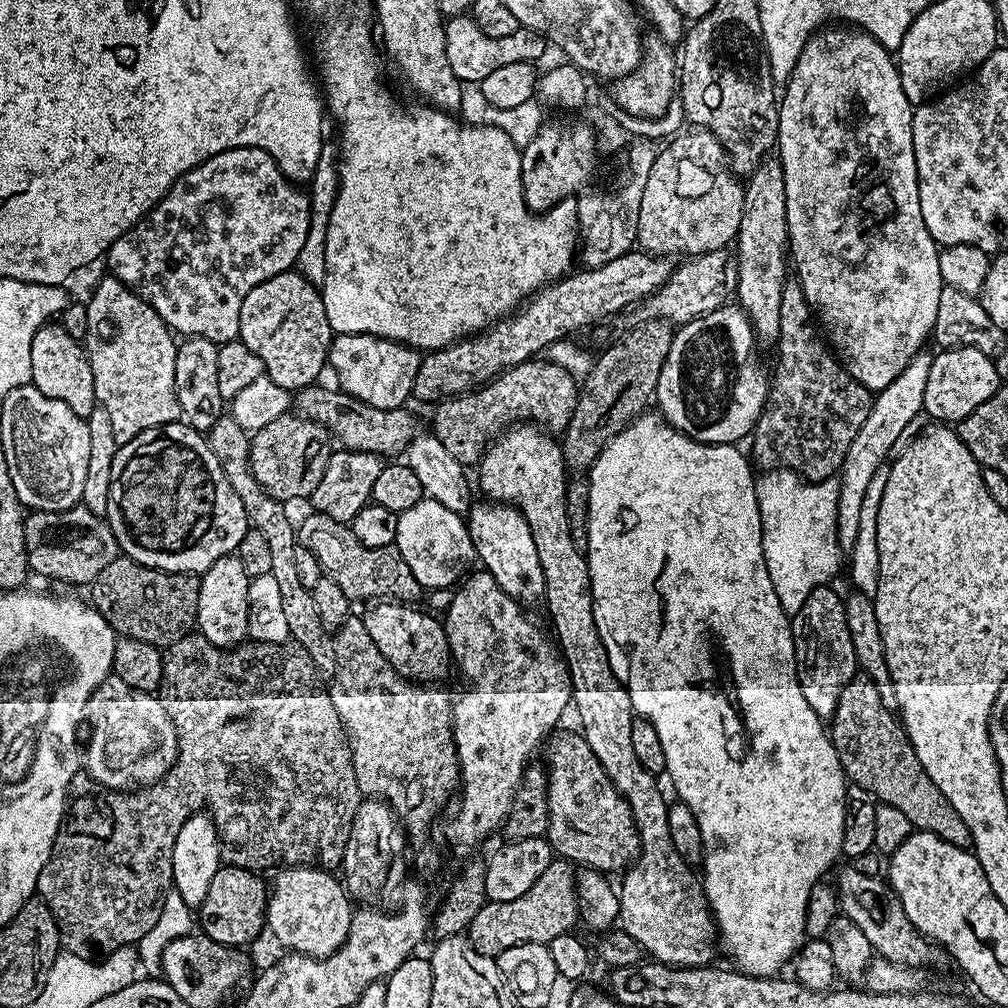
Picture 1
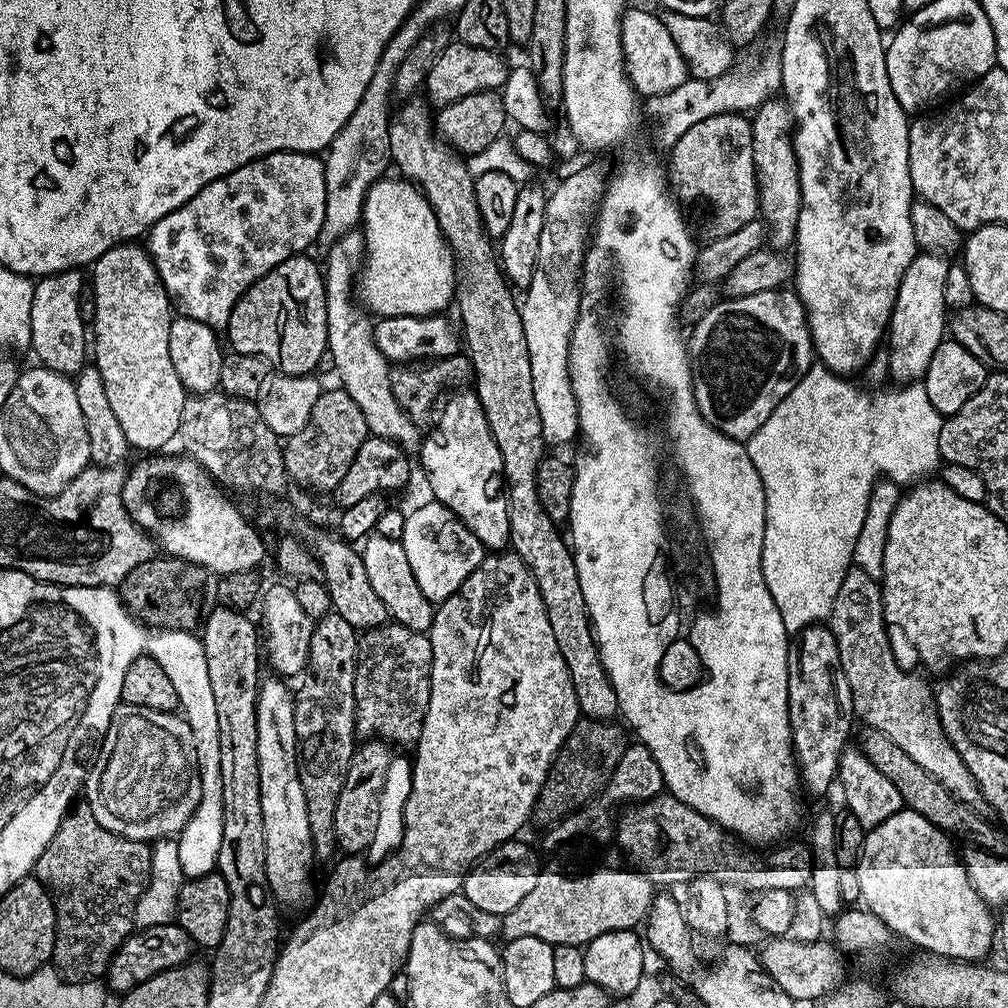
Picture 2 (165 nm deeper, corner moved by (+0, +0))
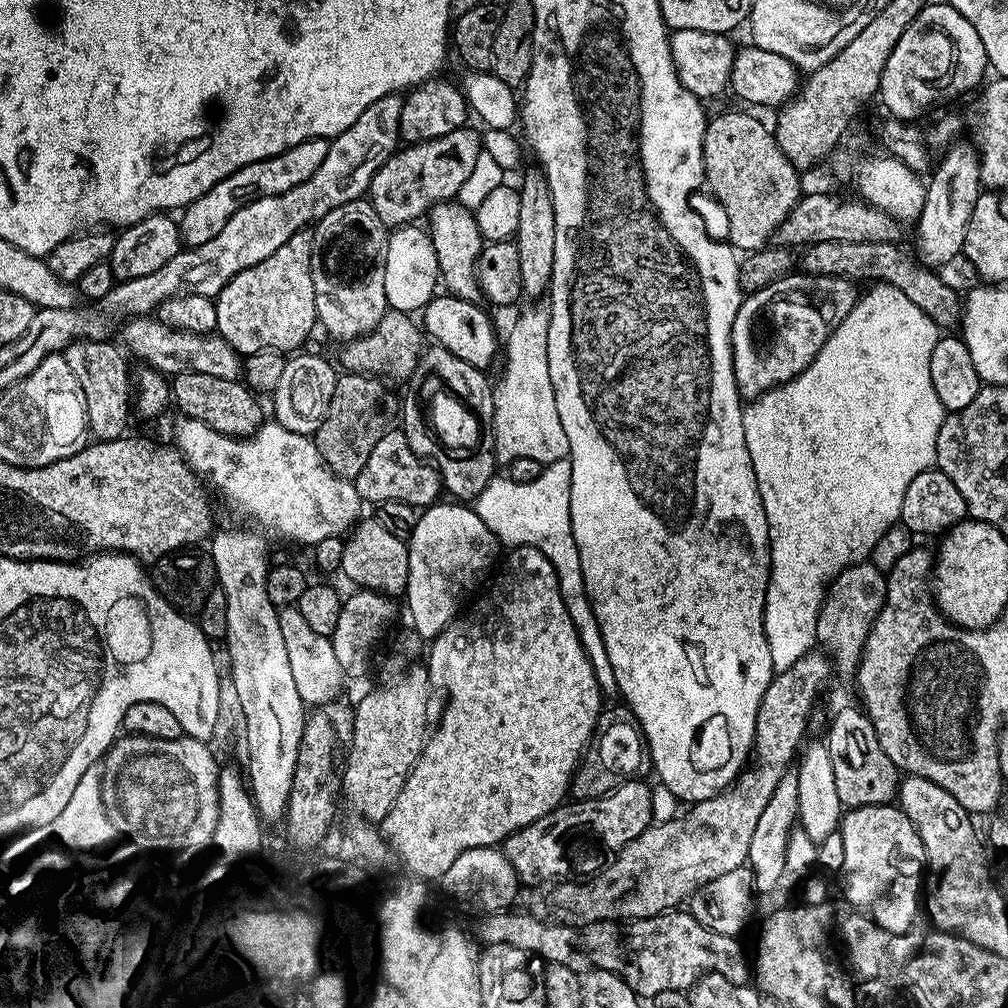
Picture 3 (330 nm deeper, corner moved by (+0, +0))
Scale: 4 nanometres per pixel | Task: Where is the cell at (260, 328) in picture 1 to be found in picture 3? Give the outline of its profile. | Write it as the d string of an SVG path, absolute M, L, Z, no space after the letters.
M311 231L294 233L270 258L242 270L214 297L216 332L241 357L263 348L291 353L317 327L314 278L310 274Z

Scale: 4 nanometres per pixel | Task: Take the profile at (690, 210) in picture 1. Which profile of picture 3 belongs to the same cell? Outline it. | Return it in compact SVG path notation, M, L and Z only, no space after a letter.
M724 112L707 121L704 129L704 179L706 188L716 195L718 203L728 215L728 228L732 231L731 243L745 253L757 252L773 239L774 233L799 203L801 173L782 154L773 129L748 112Z

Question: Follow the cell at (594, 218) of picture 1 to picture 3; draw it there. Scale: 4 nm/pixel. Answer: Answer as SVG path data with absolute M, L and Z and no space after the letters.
M524 312L508 332L508 350L503 351L504 377L495 381L492 401L496 409L492 419L496 463L507 466L518 458L534 458L541 466L568 459L568 439L558 418L554 386L550 382L548 344L548 313Z

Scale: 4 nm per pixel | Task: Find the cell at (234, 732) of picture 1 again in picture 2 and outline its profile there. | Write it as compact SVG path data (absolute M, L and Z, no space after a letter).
M88 822L80 836L64 835L57 834L50 846L42 850L42 858L38 858L34 869L35 879L52 895L56 911L56 937L51 963L69 982L96 980L107 973L113 954L134 931L136 903L148 885L152 869L152 850L145 841L116 836L95 822Z

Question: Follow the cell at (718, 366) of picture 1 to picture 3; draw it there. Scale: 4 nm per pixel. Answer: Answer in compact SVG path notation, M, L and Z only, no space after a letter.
M799 275L777 280L775 284L749 292L740 304L732 323L732 365L736 375L736 388L745 401L756 400L764 392L802 374L802 370L806 370L806 366L814 362L818 350L822 350L828 340L828 335L843 320L848 319L850 310L857 302L857 285L851 280L845 280L842 276Z

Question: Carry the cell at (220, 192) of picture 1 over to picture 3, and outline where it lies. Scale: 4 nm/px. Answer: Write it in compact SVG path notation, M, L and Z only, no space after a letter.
M321 138L318 140L307 140L293 148L287 148L282 154L271 156L265 160L259 160L240 168L234 174L230 174L222 182L218 182L206 194L202 194L193 204L183 209L179 217L178 227L183 243L188 246L205 244L226 226L226 222L244 204L251 200L261 200L264 196L277 196L310 178L322 166L322 158L326 158L329 141Z

